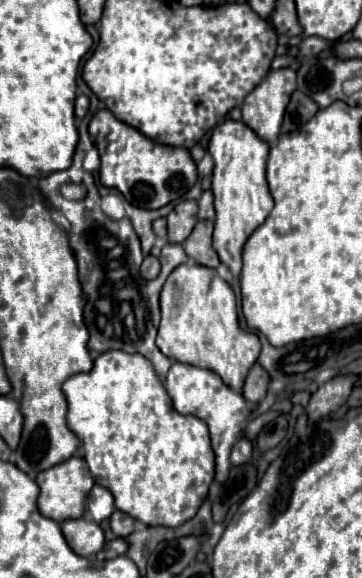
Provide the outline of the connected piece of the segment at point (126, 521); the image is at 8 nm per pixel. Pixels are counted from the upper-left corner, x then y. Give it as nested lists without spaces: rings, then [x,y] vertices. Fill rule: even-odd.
[[[115,511],[115,513],[111,515],[111,529],[113,529],[113,533],[115,533],[117,537],[127,537],[127,535],[131,535],[131,533],[133,533],[133,523],[135,523],[135,519],[129,517],[127,513]]]

